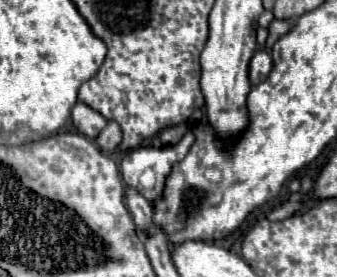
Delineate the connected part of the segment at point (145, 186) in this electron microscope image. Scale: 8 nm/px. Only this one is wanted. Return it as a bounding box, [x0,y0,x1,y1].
[120,131,194,203]

